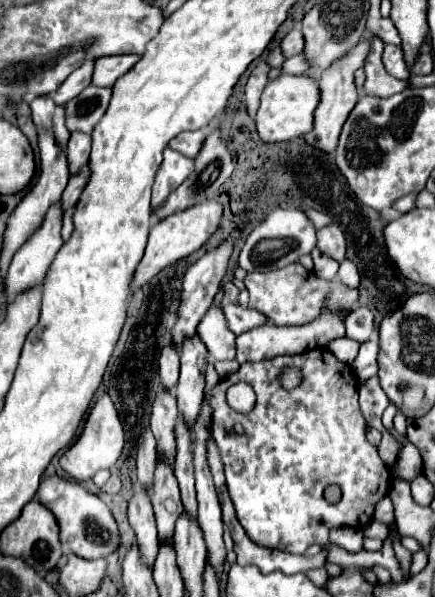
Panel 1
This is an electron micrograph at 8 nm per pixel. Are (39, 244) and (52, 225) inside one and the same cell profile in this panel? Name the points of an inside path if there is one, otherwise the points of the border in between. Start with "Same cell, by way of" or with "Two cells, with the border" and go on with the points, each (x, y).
Same cell, by way of (45, 234)

